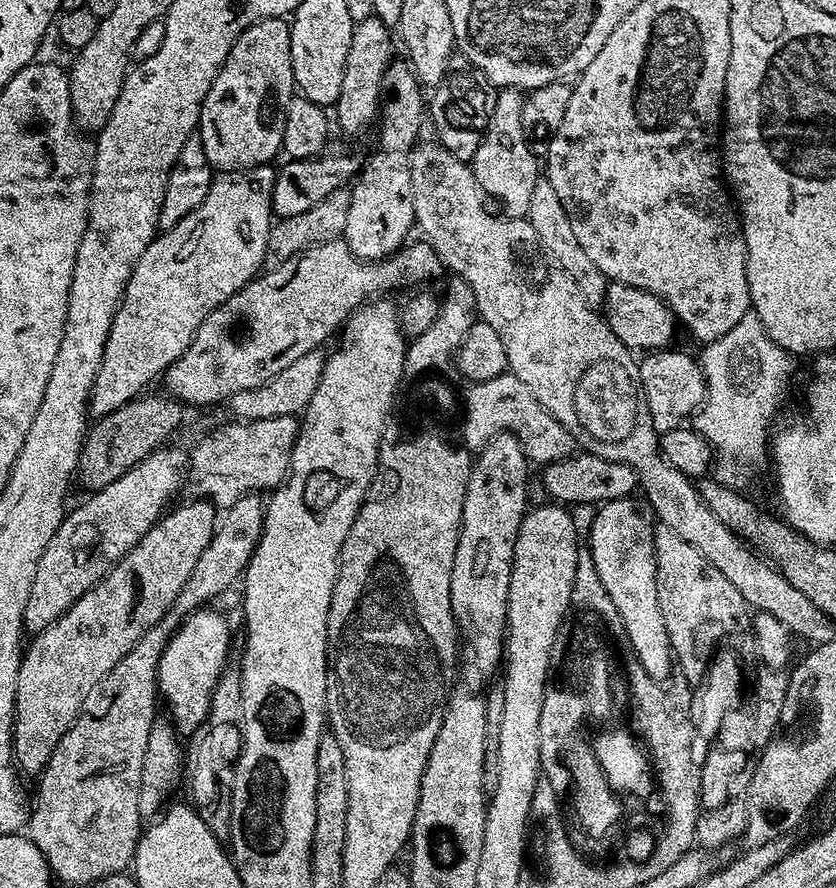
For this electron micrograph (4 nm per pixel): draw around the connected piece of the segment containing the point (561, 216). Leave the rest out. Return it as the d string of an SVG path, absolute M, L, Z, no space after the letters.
M546 178L536 181L526 219L534 226L540 239L540 247L572 279L574 286L578 286L588 307L593 310L599 309L599 304L601 307L608 298L610 285L608 276L602 274L602 270L598 270L598 266L594 266L594 262L590 262L590 254L586 254L586 250L582 250L582 246L578 246L578 238L574 235L574 229L570 227L570 222L566 218L566 210L559 201L554 186L550 186L550 182Z

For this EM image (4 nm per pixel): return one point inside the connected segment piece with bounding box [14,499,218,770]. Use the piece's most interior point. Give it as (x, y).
(81, 647)

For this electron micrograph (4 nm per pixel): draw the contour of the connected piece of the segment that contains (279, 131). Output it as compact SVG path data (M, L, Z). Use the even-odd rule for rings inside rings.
M267 16L240 33L214 78L200 111L198 135L213 169L242 172L245 168L258 168L271 161L268 159L281 149L284 142L284 107L290 102L295 88L296 79L290 62L289 21L279 16Z

